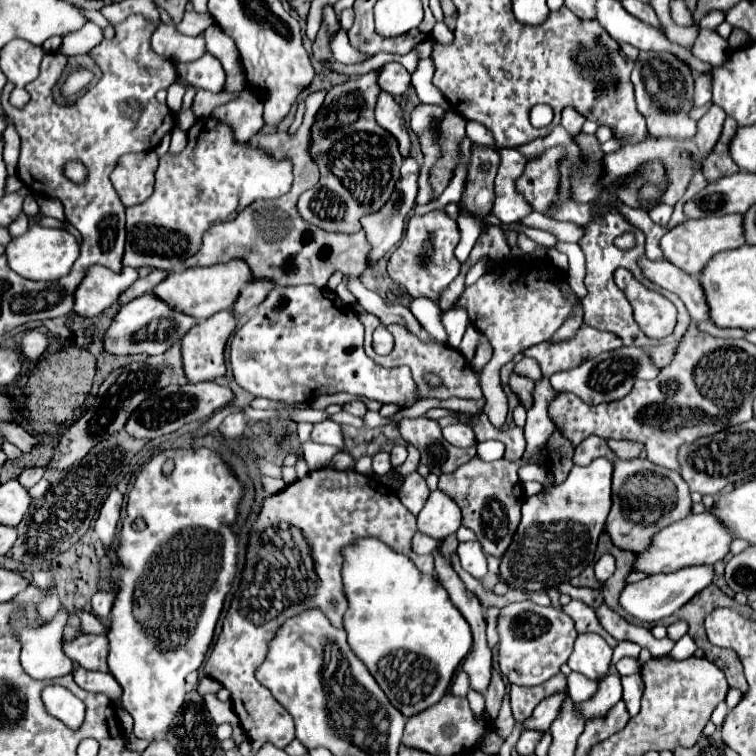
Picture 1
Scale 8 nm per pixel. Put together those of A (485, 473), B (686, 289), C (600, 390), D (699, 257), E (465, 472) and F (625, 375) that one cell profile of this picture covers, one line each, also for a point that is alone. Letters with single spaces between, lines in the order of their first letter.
A E
B
C F
D

